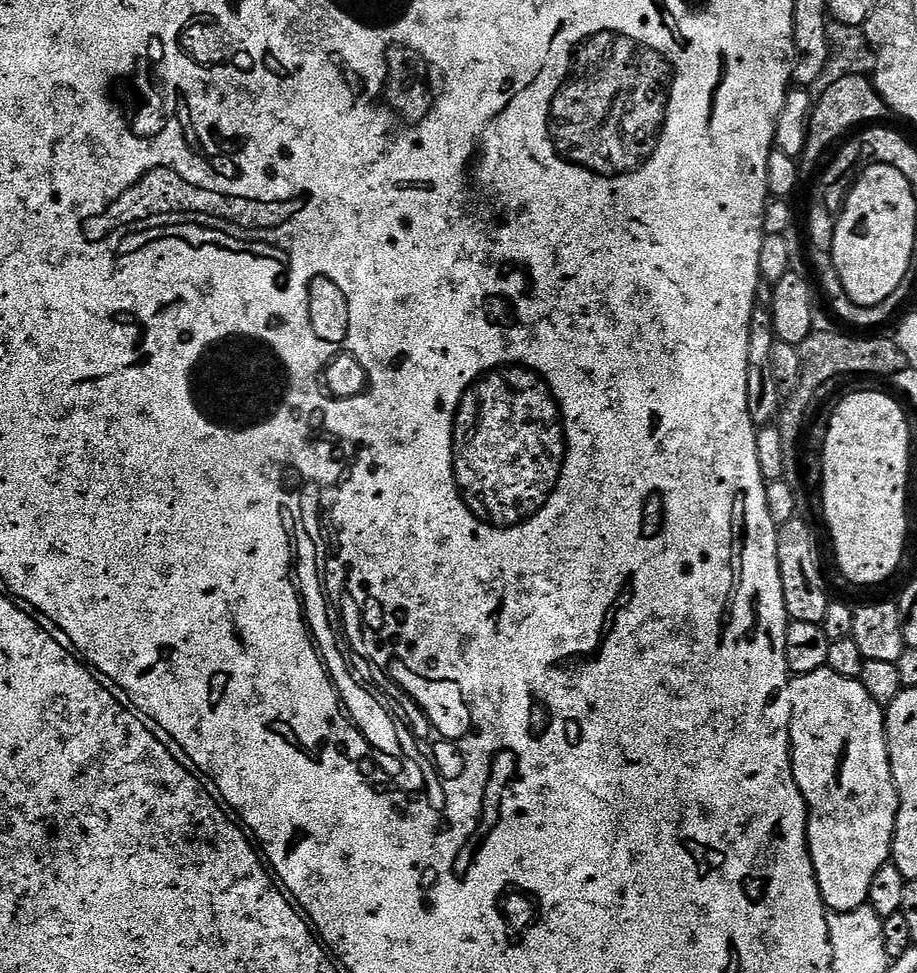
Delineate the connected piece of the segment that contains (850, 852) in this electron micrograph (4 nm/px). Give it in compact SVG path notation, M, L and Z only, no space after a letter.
M828 667L810 674L793 675L790 680L790 702L792 769L798 790L802 790L804 801L808 803L808 852L812 856L824 907L832 912L858 910L868 903L874 874L889 863L900 805L888 757L885 709L880 708L870 694L866 694L859 680L842 678L842 674L834 674L834 670Z

